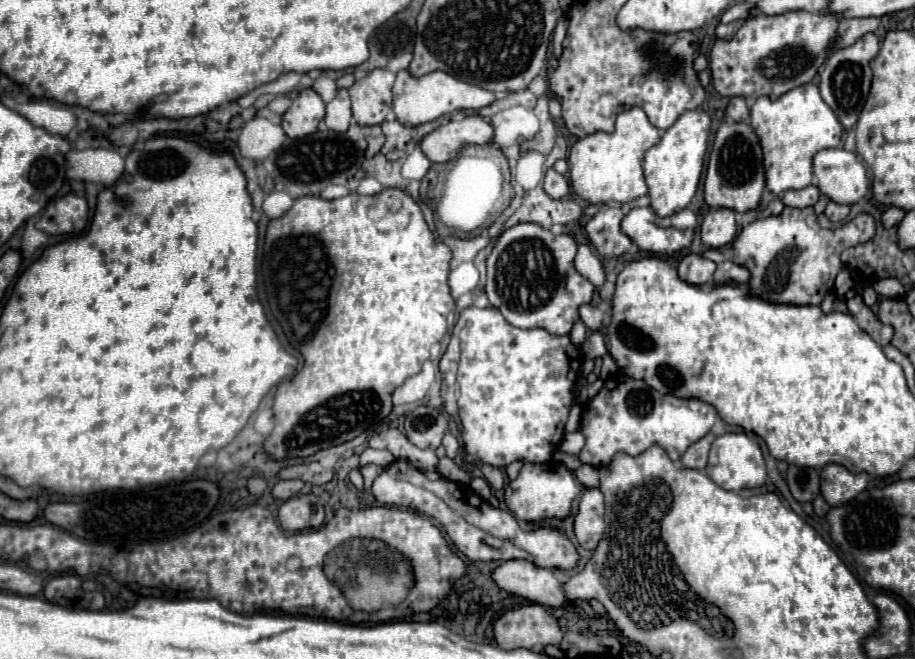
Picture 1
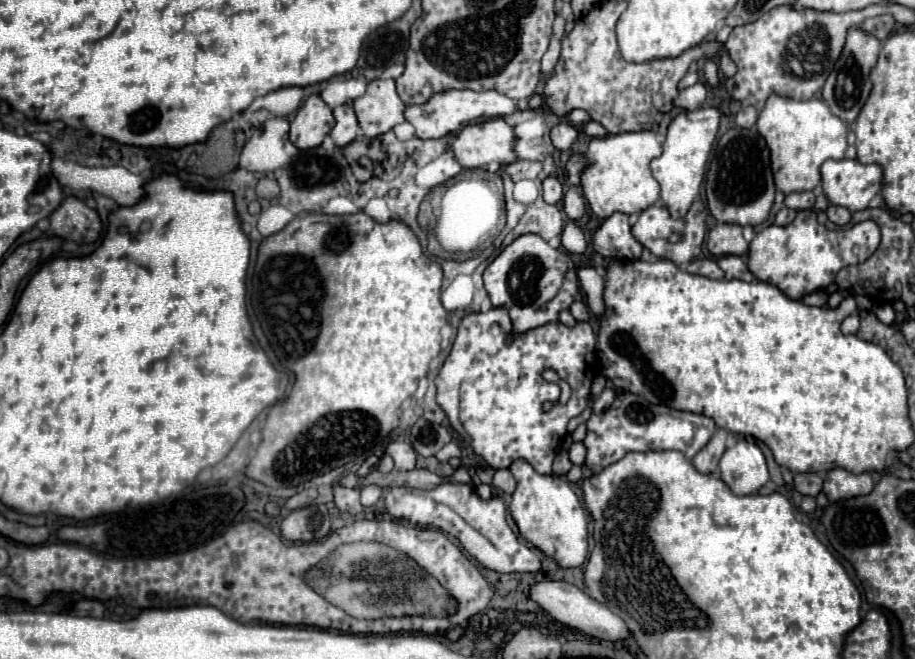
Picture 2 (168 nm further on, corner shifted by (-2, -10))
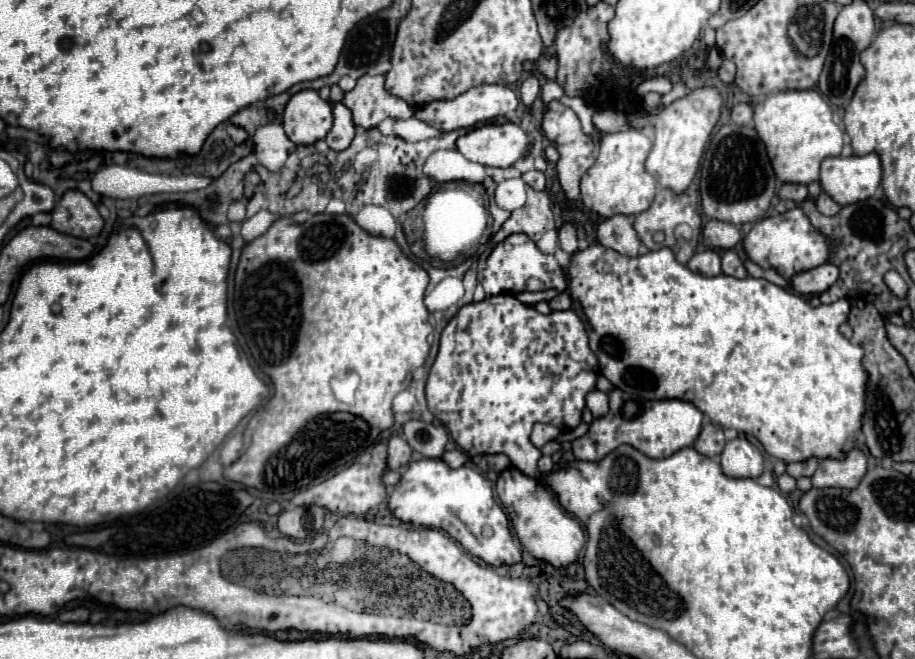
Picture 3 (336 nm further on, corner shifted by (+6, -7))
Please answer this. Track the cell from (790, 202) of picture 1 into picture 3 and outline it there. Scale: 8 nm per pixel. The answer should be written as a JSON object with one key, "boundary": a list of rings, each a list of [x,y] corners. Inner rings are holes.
{"boundary":[[[783,184],[779,188],[779,198],[781,200],[803,202],[807,198],[807,186],[805,184]]]}

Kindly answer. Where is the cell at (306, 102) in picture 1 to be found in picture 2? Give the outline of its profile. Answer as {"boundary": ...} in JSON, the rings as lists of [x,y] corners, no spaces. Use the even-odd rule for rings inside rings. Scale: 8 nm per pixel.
{"boundary":[[[311,95],[299,107],[295,119],[291,121],[289,139],[297,149],[311,149],[323,143],[323,137],[335,125],[331,109],[323,103],[319,95]]]}

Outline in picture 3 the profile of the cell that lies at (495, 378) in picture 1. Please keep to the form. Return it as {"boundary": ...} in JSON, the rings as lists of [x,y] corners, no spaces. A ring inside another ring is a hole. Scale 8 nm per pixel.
{"boundary":[[[487,296],[483,302],[463,306],[443,330],[437,358],[427,378],[427,404],[446,428],[461,423],[455,442],[467,454],[505,454],[517,470],[539,478],[537,460],[541,452],[529,440],[533,424],[555,422],[561,432],[569,430],[569,426],[579,426],[583,420],[585,396],[595,390],[597,384],[595,368],[597,358],[589,348],[585,326],[573,310],[539,314],[533,306],[519,302],[515,296]]]}

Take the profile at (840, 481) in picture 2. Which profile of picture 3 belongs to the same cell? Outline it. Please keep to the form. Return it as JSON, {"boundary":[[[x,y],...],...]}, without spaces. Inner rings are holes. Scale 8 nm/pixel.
{"boundary":[[[851,448],[843,458],[823,458],[817,466],[817,472],[811,476],[815,488],[857,488],[861,478],[867,472],[867,456]]]}

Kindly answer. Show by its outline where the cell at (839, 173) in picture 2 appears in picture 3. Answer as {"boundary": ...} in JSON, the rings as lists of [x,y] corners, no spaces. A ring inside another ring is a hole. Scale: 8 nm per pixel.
{"boundary":[[[875,152],[849,158],[825,158],[821,164],[821,188],[841,206],[871,198],[879,184],[881,158]]]}

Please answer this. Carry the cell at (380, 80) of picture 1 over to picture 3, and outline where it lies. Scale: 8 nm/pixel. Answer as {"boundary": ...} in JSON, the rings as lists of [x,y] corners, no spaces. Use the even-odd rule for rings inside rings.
{"boundary":[[[363,74],[357,80],[357,86],[345,94],[343,104],[351,110],[355,126],[365,130],[375,128],[385,118],[407,120],[415,116],[415,110],[409,104],[385,90],[383,76]]]}

